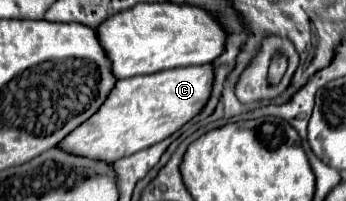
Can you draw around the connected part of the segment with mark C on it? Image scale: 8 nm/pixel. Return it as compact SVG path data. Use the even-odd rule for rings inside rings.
M196 65L196 67L178 67L168 71L158 71L152 75L140 75L122 79L116 83L116 87L110 91L108 99L104 101L104 107L88 119L88 123L82 123L72 131L72 135L64 137L64 143L58 143L58 147L64 147L66 151L72 151L74 155L84 155L90 159L106 159L106 163L118 161L126 155L132 155L136 151L142 151L168 135L172 135L176 129L180 129L186 121L190 121L208 101L212 89L212 67L210 65Z

